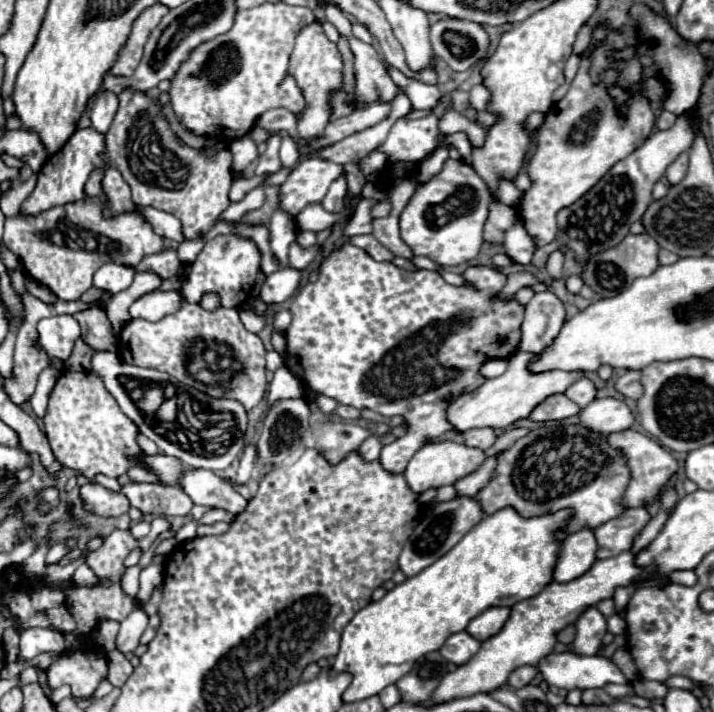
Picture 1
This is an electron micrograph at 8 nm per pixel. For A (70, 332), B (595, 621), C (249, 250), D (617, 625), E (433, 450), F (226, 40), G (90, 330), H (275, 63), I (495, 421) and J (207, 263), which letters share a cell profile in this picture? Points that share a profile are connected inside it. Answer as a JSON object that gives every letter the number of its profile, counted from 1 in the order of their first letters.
{"A":1,"B":2,"C":3,"D":4,"E":5,"F":6,"G":7,"H":6,"I":8,"J":3}

